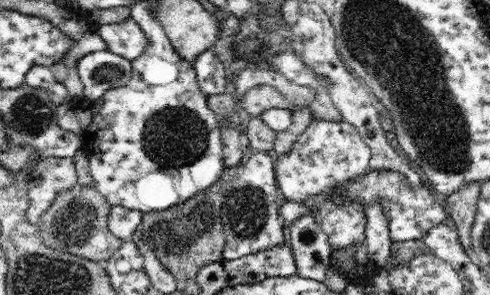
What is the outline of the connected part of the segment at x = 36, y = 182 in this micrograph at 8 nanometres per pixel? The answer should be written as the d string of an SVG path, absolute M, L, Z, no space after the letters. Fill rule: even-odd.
M73 157L42 158L34 166L27 185L29 204L26 221L36 224L64 190L70 190L77 185Z

